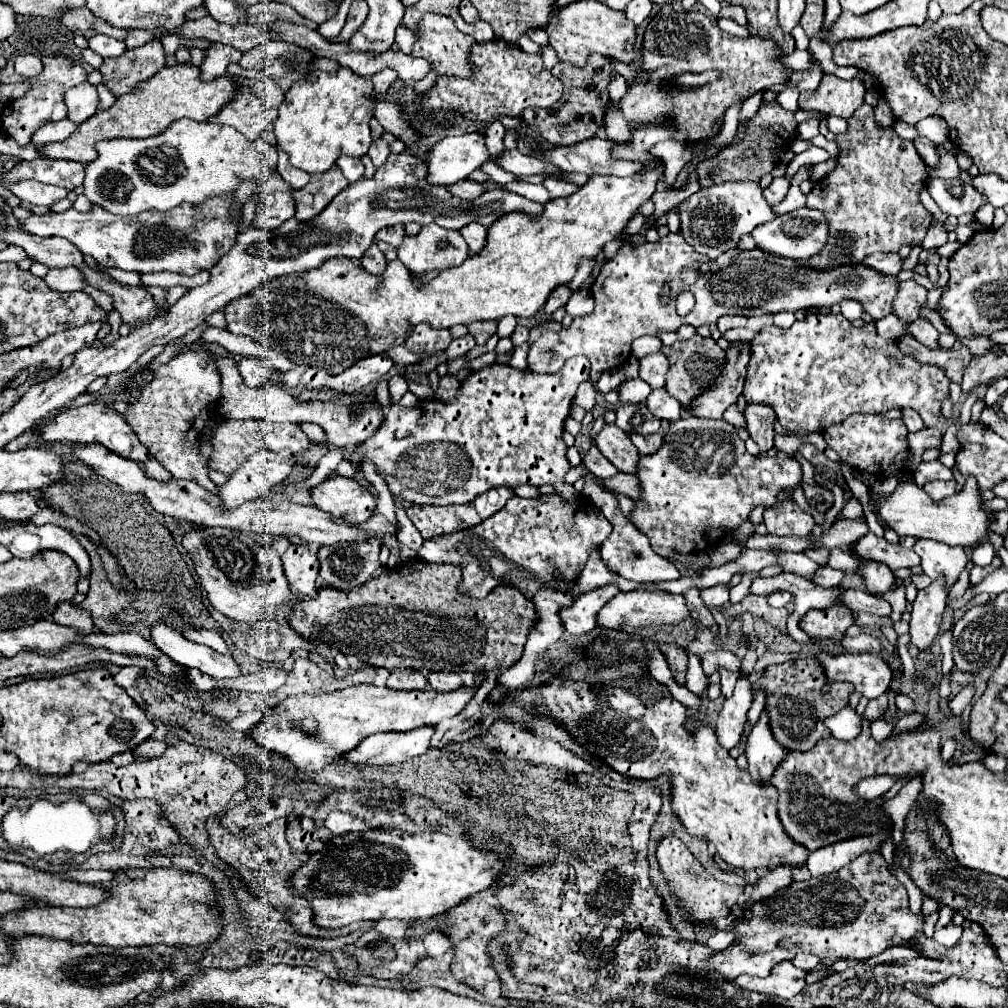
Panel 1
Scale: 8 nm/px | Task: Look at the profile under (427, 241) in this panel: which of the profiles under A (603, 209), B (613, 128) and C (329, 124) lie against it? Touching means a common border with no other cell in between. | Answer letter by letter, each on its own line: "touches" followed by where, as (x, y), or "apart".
A: touches (431, 278)
B: apart
C: apart

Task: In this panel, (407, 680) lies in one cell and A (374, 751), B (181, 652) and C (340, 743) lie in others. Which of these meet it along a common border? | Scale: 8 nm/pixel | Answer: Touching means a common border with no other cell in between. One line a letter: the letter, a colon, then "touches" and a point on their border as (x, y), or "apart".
A: apart
B: apart
C: touches (406, 690)

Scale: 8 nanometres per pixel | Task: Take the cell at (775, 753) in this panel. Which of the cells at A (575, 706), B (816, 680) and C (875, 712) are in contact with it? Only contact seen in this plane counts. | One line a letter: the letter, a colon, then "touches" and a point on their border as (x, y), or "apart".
A: touches (755, 781)
B: touches (772, 733)
C: apart

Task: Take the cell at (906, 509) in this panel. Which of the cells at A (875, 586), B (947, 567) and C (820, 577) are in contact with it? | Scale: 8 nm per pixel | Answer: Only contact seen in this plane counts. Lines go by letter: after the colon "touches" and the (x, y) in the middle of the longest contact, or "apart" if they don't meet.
A: apart
B: touches (941, 542)
C: apart

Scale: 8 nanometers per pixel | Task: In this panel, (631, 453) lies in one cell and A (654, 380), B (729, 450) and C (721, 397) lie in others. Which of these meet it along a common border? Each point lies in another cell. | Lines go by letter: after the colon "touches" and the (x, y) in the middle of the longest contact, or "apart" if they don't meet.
A: apart
B: touches (637, 464)
C: apart

